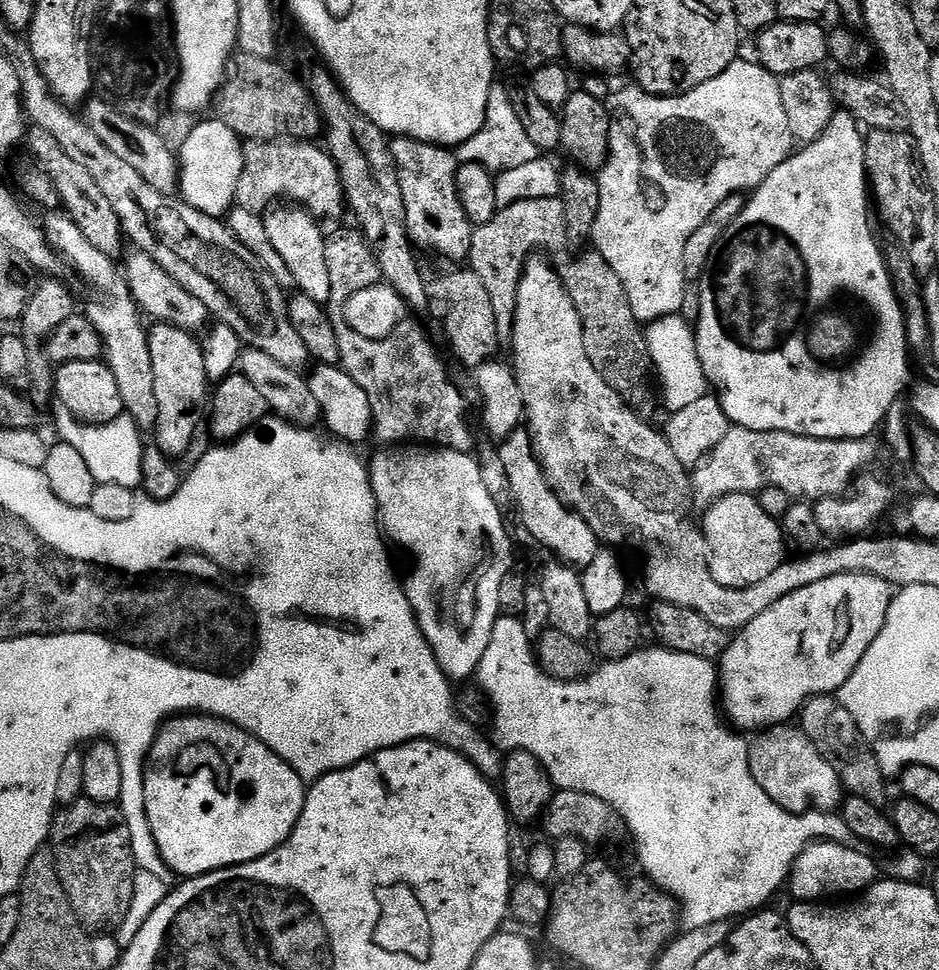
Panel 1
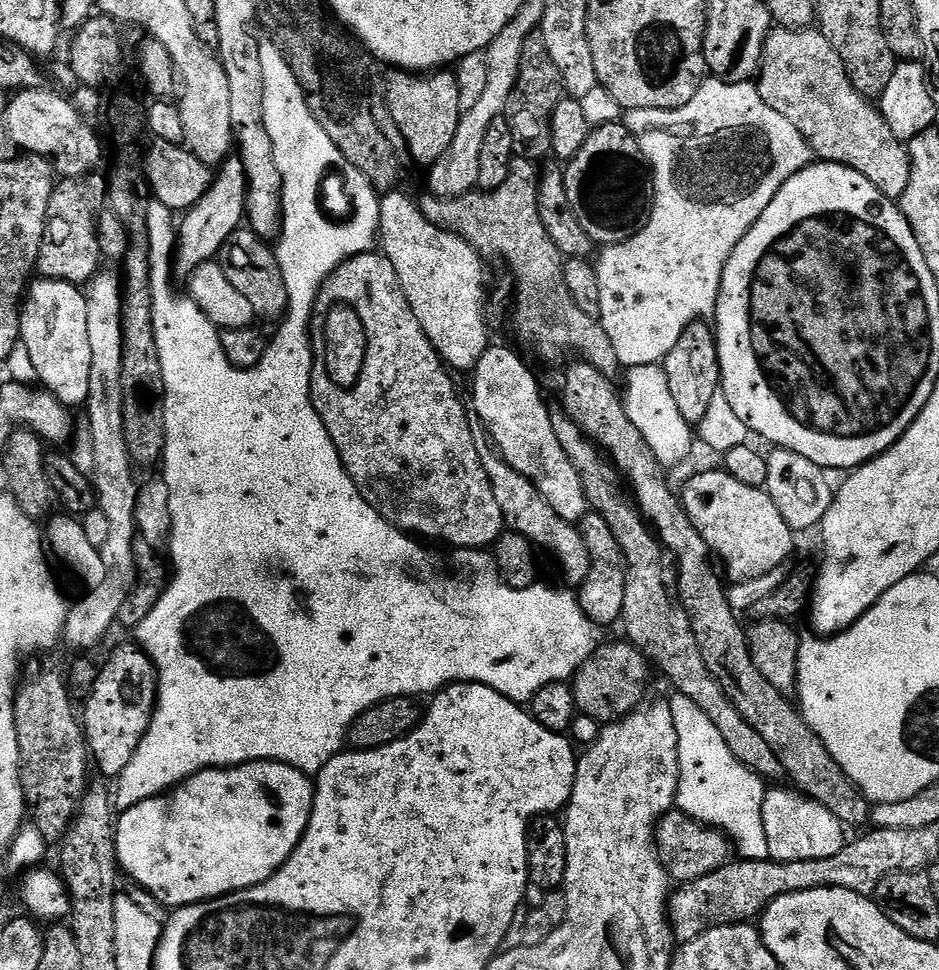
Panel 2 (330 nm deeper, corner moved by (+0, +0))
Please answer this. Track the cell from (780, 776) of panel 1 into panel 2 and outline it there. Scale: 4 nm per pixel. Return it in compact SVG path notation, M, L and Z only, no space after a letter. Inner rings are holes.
M784 786L769 787L762 802L762 826L766 826L768 859L786 864L834 858L834 854L838 854L846 843L845 824L834 818L826 806L814 802L803 792L780 787Z

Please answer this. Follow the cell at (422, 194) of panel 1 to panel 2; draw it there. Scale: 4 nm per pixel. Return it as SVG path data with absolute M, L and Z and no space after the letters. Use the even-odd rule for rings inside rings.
M403 70L391 73L388 80L388 110L386 116L401 131L404 146L414 161L431 166L437 164L450 150L454 134L458 134L458 122L462 115L459 106L457 73L452 70L436 70L431 74L413 74Z

